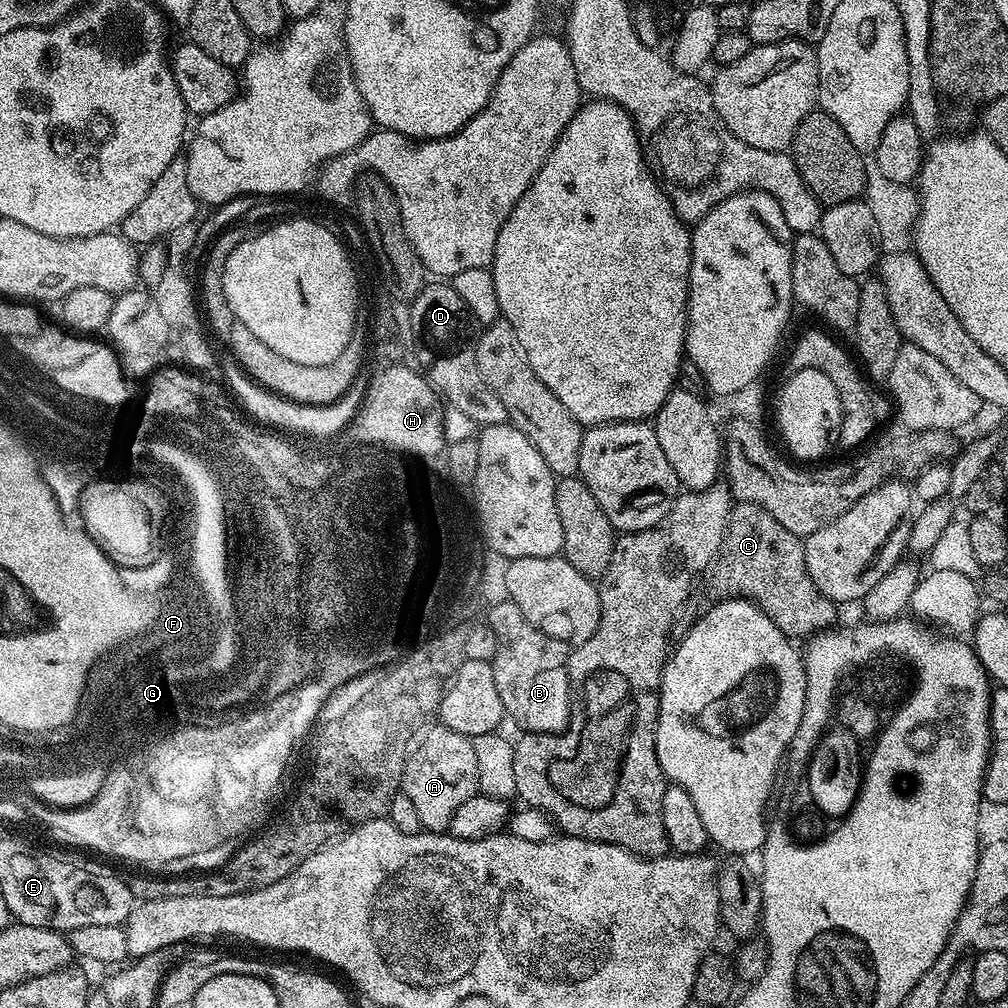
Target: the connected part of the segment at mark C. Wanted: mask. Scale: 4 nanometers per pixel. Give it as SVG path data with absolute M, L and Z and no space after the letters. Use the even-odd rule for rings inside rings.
M737 503L728 516L720 552L710 569L710 592L711 588L717 601L751 600L789 638L811 638L835 625L838 605L814 586L806 570L803 539L753 504Z

